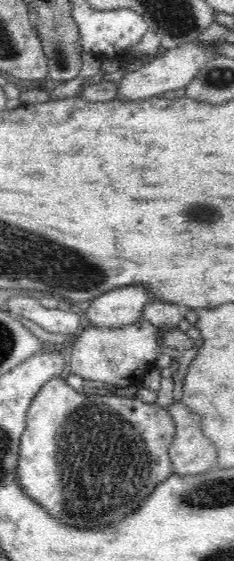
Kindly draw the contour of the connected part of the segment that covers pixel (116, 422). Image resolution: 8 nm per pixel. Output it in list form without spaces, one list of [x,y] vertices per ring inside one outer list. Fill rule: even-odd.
[[[60,377],[45,382],[31,401],[26,428],[20,439],[17,483],[42,505],[51,517],[79,529],[99,529],[121,521],[149,497],[154,489],[173,475],[168,451],[175,437],[175,422],[168,408],[148,404],[134,397],[118,397],[109,392],[97,395],[77,393]]]

